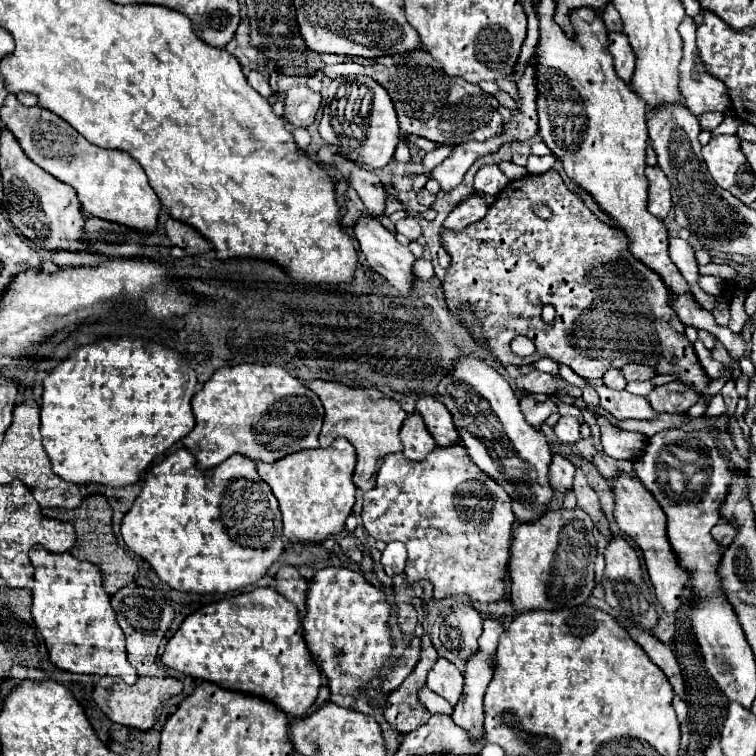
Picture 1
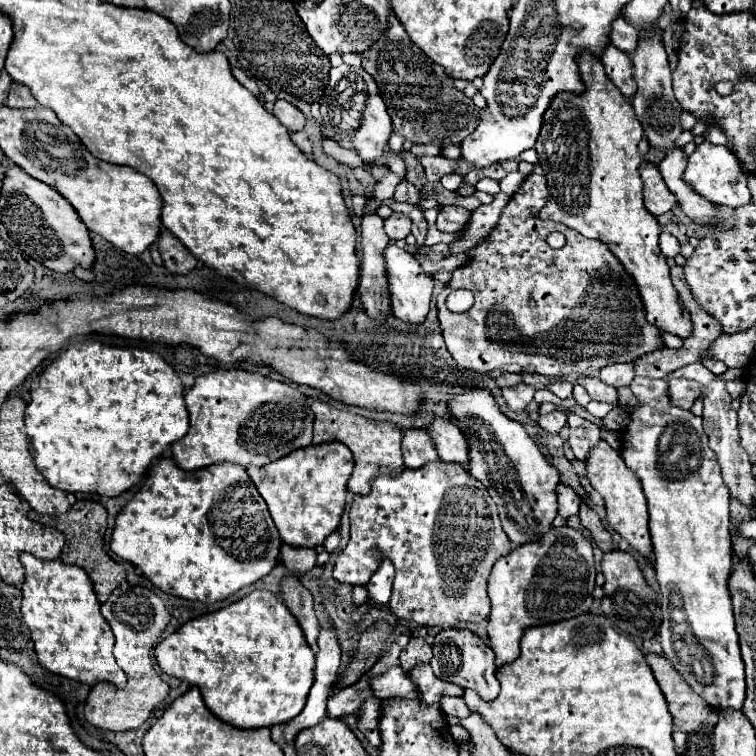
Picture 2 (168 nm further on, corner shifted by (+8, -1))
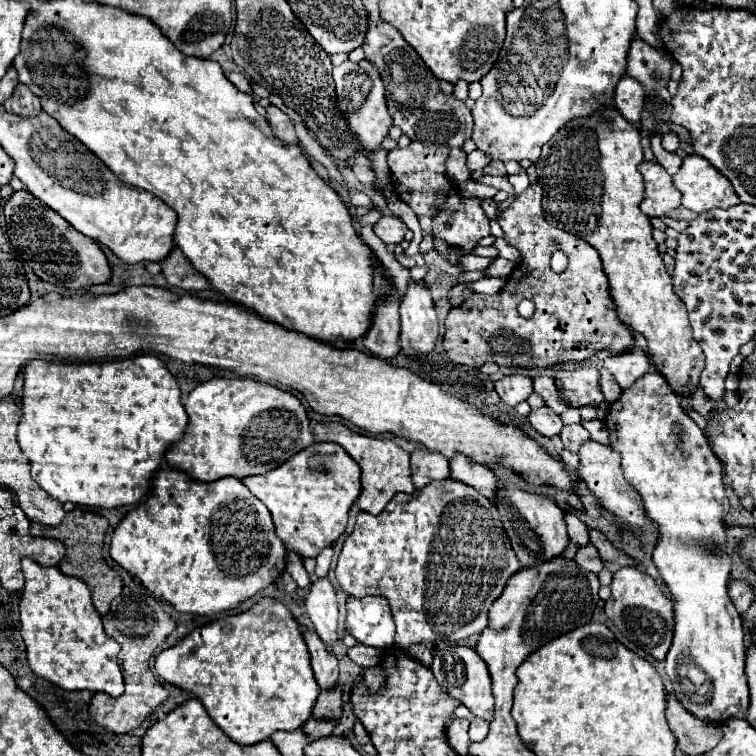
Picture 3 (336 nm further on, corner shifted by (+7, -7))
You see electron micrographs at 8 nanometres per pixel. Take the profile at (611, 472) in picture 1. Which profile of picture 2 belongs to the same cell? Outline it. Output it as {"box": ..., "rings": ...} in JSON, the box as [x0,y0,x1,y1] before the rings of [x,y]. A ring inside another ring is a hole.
{"box":[568,415,600,461],"rings":[[[568,415],[568,425],[570,425],[568,441],[574,451],[574,457],[586,461],[594,445],[598,445],[600,441],[600,427],[578,415]]]}

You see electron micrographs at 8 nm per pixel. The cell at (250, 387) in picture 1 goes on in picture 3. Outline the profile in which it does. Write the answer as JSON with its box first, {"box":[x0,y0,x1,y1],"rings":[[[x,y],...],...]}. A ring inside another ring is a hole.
{"box":[165,377,315,481],"rings":[[[215,377],[197,385],[185,401],[185,411],[189,417],[185,435],[165,451],[165,459],[171,467],[199,481],[217,481],[223,477],[243,479],[267,473],[315,441],[301,401],[289,391],[281,391],[271,383],[261,383],[251,377]]]}

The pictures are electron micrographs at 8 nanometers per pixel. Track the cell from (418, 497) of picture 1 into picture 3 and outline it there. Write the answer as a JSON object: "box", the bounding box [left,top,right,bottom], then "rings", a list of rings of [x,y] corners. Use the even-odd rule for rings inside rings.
{"box":[335,479,521,649],"rings":[[[443,479],[441,483],[429,483],[429,487],[413,495],[395,495],[377,517],[361,511],[353,533],[345,539],[339,553],[335,577],[341,589],[351,597],[385,597],[397,627],[395,645],[409,649],[415,643],[461,641],[481,633],[487,625],[491,603],[499,599],[507,579],[519,569],[521,565],[503,529],[497,507],[471,487]]]}

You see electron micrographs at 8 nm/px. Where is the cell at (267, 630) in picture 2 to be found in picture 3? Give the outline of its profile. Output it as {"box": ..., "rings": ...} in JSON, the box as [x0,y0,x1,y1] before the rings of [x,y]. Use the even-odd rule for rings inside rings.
{"box":[155,597,321,745],"rings":[[[263,597],[249,611],[207,623],[177,645],[155,657],[157,673],[171,685],[197,697],[211,719],[239,745],[253,745],[269,739],[275,731],[295,731],[313,715],[313,705],[321,693],[309,665],[309,651],[301,635],[301,627],[289,609],[271,597]]]}

